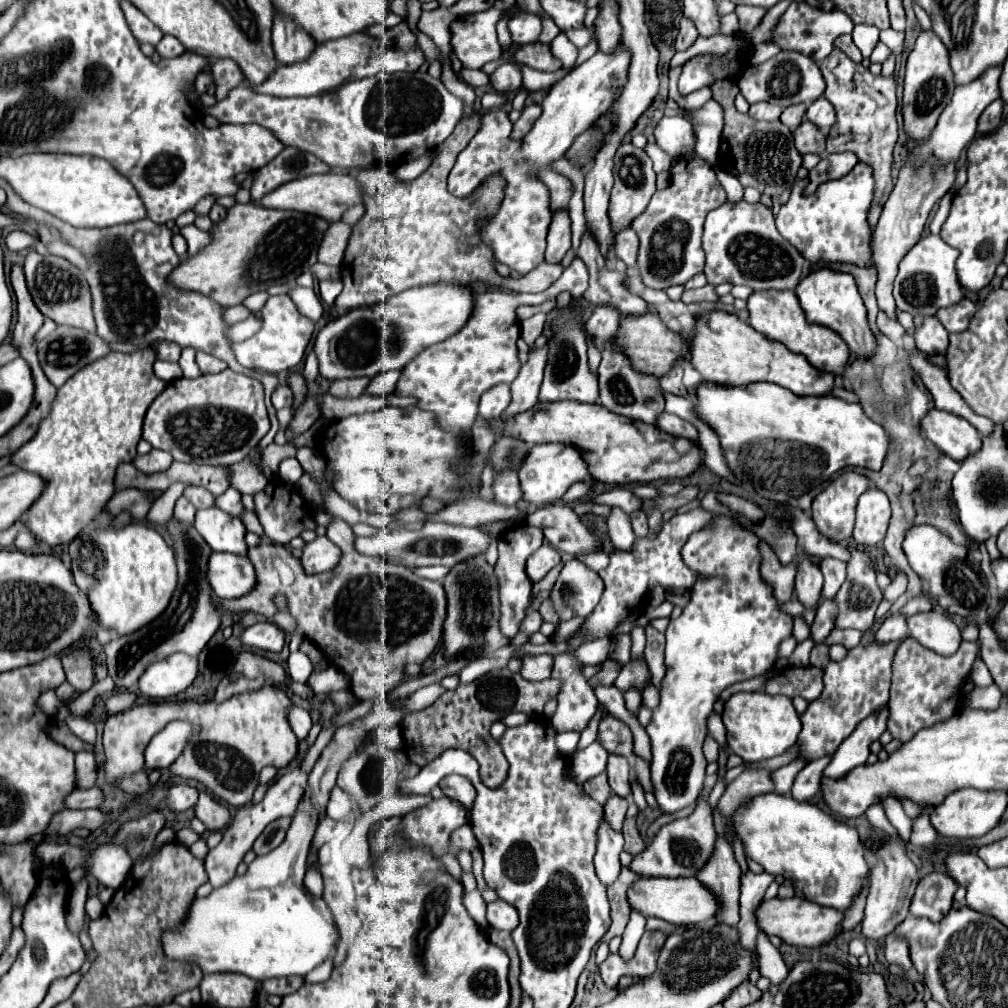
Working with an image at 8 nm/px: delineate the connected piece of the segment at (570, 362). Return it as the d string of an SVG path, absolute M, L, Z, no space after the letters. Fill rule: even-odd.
M564 310L554 320L554 334L550 340L550 356L544 370L544 380L540 386L540 400L578 400L578 402L598 402L598 374L590 370L586 356L586 336L582 328L582 316L574 310Z

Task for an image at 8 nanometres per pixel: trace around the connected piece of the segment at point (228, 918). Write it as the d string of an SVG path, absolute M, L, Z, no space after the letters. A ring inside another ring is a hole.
M302 800L286 840L276 850L256 856L246 874L212 890L210 896L196 896L184 922L164 930L164 954L172 960L196 962L204 974L236 972L258 982L292 974L306 976L324 962L336 946L338 930L324 900L314 898L304 886L306 856L316 822L314 806Z

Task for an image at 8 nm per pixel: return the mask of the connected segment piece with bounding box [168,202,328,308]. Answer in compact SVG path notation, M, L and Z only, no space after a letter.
M234 204L228 208L226 216L218 222L214 222L210 236L212 242L208 248L202 248L196 256L186 256L174 270L172 276L168 276L170 284L176 284L176 288L184 288L188 292L200 292L214 302L222 304L224 308L242 304L244 298L258 290L266 290L274 284L290 284L296 276L310 270L316 264L316 250L320 246L322 234L328 228L328 222L310 214L292 212L292 210L268 210L256 204Z

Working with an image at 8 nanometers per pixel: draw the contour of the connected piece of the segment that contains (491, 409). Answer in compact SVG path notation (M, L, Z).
M498 384L496 388L490 388L484 392L480 398L480 408L478 414L484 418L500 418L500 414L508 408L510 404L510 386L508 384Z

